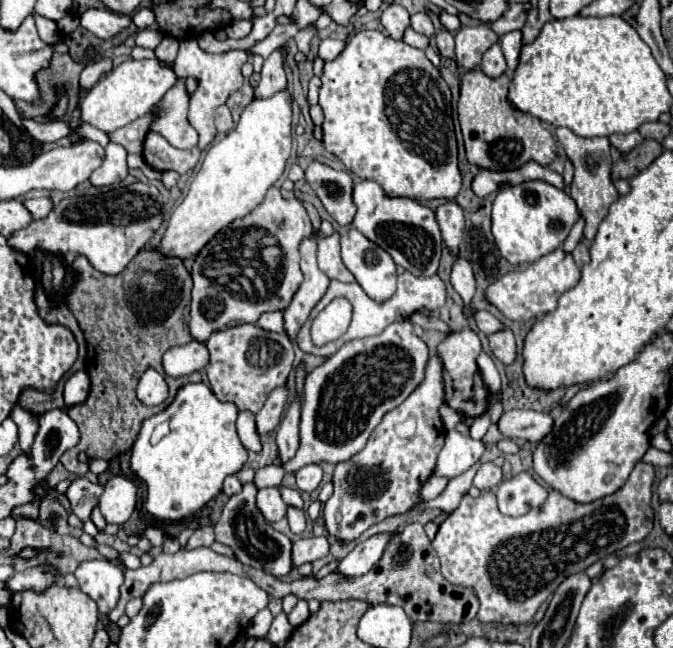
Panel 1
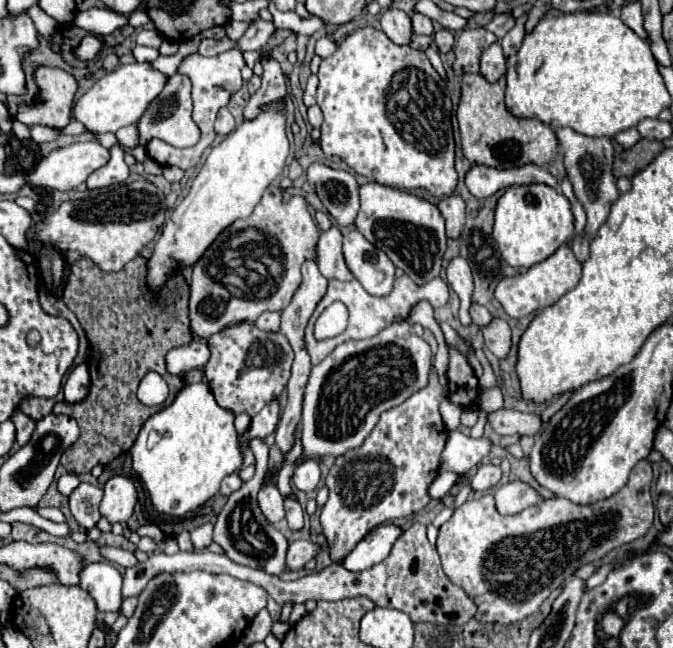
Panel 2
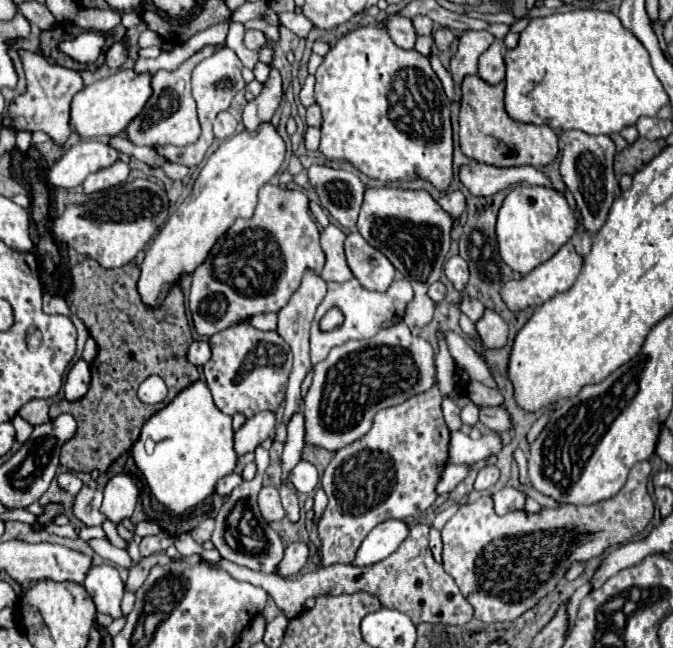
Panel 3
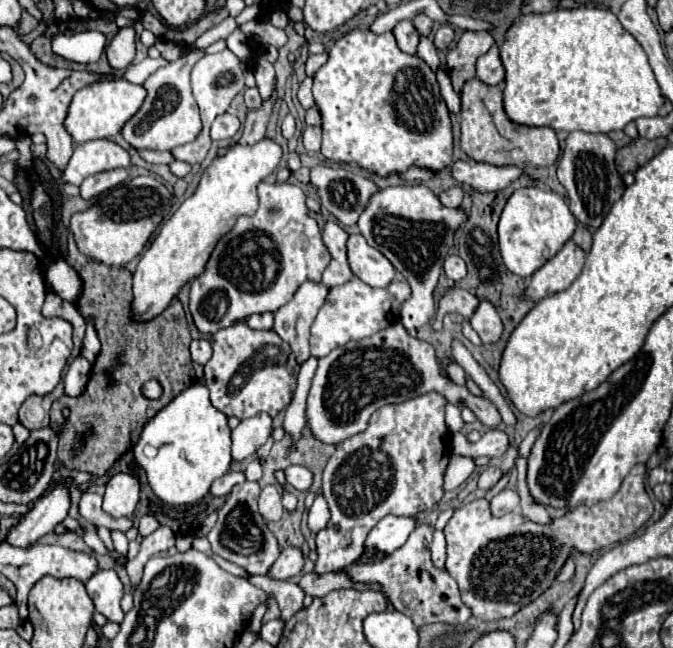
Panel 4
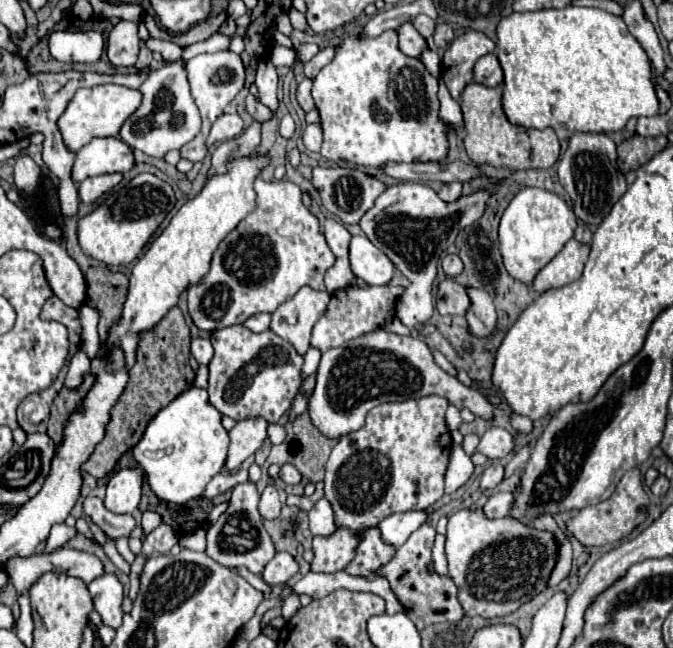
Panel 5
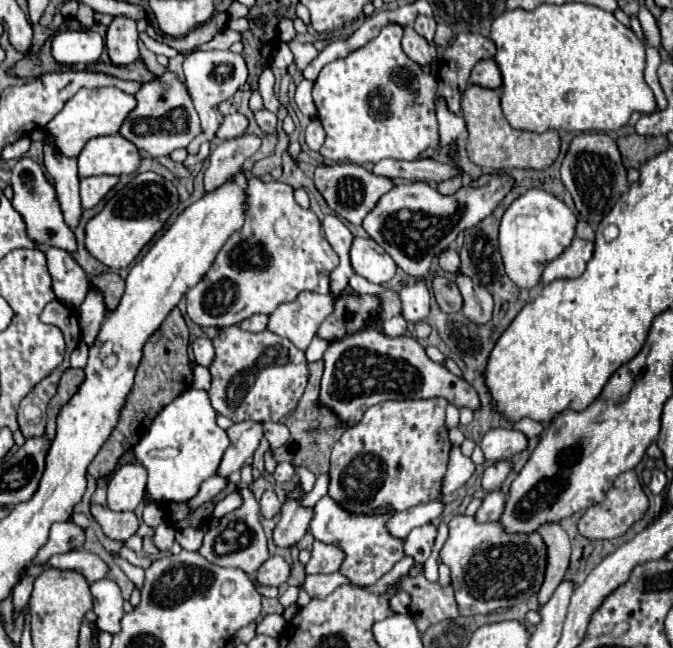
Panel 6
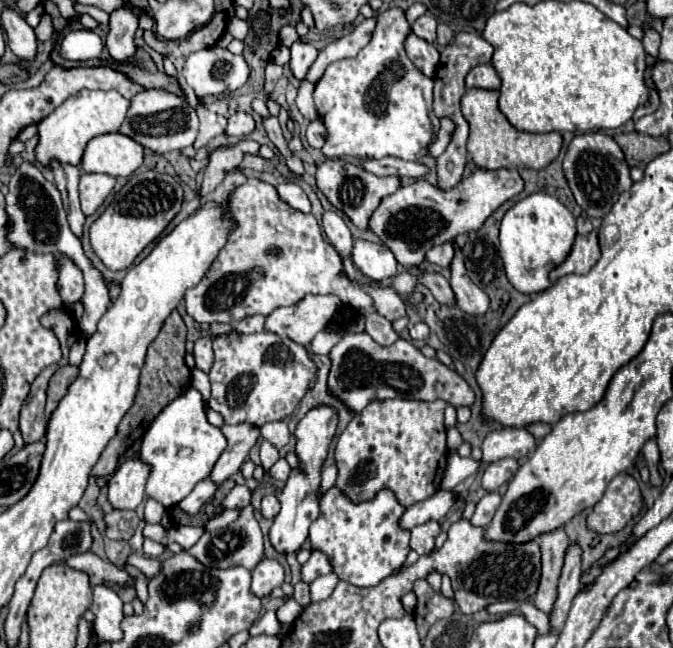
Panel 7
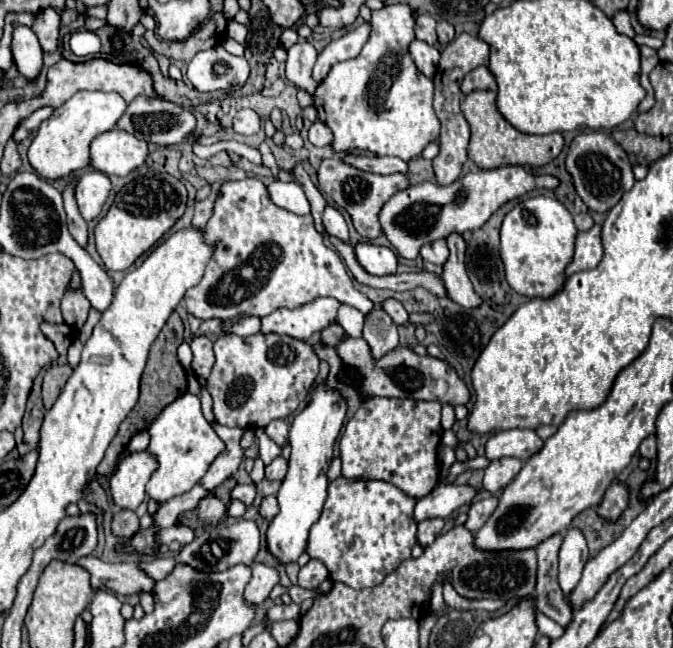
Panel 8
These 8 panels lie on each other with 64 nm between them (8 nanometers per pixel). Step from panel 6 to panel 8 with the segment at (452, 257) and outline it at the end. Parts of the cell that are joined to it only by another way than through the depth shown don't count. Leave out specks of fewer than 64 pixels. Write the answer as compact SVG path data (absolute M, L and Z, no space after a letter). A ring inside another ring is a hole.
M436 240L432 244L424 244L422 250L420 250L420 256L432 264L438 264L442 266L448 258L448 248L446 248L446 242L444 240Z

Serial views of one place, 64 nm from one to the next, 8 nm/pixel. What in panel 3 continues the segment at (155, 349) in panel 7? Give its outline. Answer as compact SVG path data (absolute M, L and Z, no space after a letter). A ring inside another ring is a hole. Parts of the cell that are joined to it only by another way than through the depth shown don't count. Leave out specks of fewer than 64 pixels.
M84 258L82 262L78 262L70 270L72 288L66 294L66 302L68 302L70 310L88 326L90 336L94 336L94 340L98 342L98 356L92 362L92 382L90 382L90 388L88 388L86 396L76 400L76 402L58 400L50 406L50 418L56 418L62 412L68 412L68 414L74 416L74 420L78 424L76 434L60 450L60 464L64 468L68 468L70 472L92 472L92 470L106 472L108 466L118 456L122 456L124 452L128 452L134 446L134 442L140 436L140 428L144 426L144 422L152 414L162 410L168 402L172 402L178 392L182 392L186 386L190 386L192 382L198 380L196 366L190 364L190 362L184 362L186 350L192 344L192 334L190 334L190 326L188 326L188 320L186 320L184 298L182 298L180 286L172 288L172 292L168 294L168 298L164 300L164 304L158 310L150 310L140 302L140 296L136 292L138 272L140 270L134 264L126 264L122 268L108 270L108 268L102 268L92 258ZM152 374L162 376L162 380L168 386L168 398L160 404L144 404L136 396L140 382L144 382Z

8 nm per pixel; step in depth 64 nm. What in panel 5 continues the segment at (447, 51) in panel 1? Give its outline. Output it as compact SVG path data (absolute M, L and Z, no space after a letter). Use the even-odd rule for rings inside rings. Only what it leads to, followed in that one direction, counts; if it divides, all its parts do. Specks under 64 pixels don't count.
M438 24L434 32L434 44L438 48L448 48L448 44L454 40L454 32L448 24Z

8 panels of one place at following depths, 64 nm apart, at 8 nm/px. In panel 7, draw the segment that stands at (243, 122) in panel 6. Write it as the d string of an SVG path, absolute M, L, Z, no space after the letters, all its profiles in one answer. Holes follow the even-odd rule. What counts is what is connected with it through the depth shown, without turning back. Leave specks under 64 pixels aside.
M236 112L234 116L228 118L228 126L226 126L226 134L228 136L248 136L256 130L256 122L248 112Z

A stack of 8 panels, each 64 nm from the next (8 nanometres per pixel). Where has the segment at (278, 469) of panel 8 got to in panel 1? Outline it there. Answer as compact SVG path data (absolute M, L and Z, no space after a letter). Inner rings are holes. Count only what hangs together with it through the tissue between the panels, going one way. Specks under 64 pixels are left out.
M308 464L304 468L300 468L296 472L296 484L298 484L298 490L304 490L304 492L312 492L320 486L320 480L322 480L322 468L320 464Z

